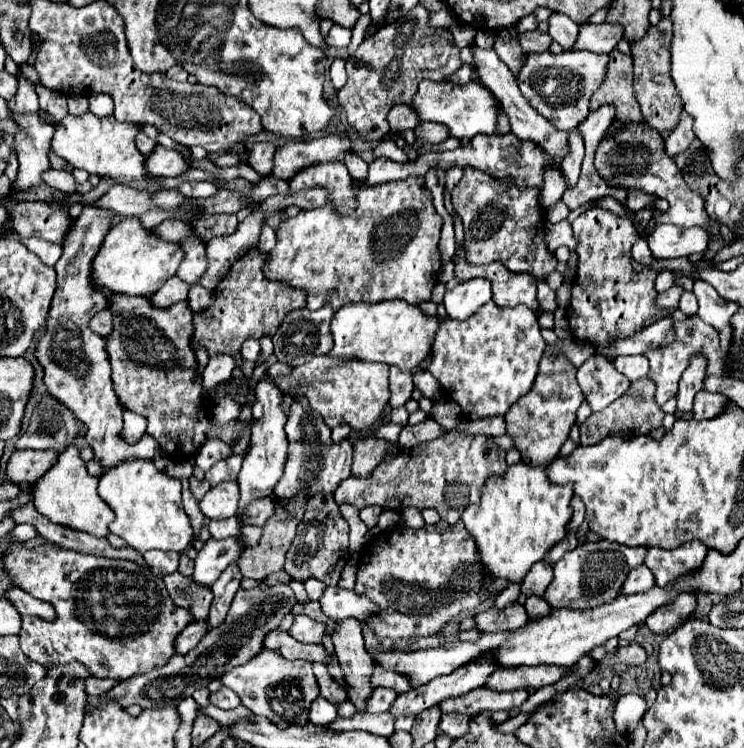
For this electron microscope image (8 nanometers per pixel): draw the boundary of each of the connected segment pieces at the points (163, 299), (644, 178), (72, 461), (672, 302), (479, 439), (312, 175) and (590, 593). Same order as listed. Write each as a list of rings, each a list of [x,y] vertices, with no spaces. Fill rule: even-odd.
[[[171,277],[157,293],[153,293],[153,297],[149,301],[155,307],[167,309],[179,301],[187,301],[187,293],[189,293],[189,285],[183,283],[179,277]]]
[[[629,123],[617,135],[605,137],[595,153],[595,169],[605,181],[613,181],[623,189],[639,189],[669,201],[667,223],[679,227],[703,227],[709,231],[709,215],[705,211],[705,199],[693,191],[681,177],[675,161],[665,153],[665,143],[647,123]]]
[[[67,447],[61,455],[57,465],[53,465],[37,483],[35,483],[35,499],[37,511],[45,515],[49,521],[57,525],[65,525],[77,531],[87,531],[95,537],[107,537],[107,525],[113,521],[111,507],[97,495],[97,479],[87,473],[85,461],[79,457],[77,447]]]
[[[671,287],[669,291],[663,291],[663,293],[659,293],[657,305],[675,311],[675,309],[679,309],[679,297],[681,297],[681,293],[683,293],[681,287]]]
[[[455,429],[445,431],[441,437],[405,449],[399,457],[383,461],[369,477],[347,477],[335,489],[335,503],[349,503],[357,509],[379,505],[387,511],[403,511],[407,507],[427,509],[433,507],[443,521],[457,523],[465,511],[465,501],[475,503],[487,479],[503,477],[507,471],[505,451],[491,441],[489,435],[469,435]]]
[[[329,161],[325,165],[311,165],[299,171],[291,181],[291,191],[303,191],[311,187],[323,187],[327,191],[329,205],[341,217],[357,209],[357,197],[353,191],[353,179],[347,167],[339,161]]]
[[[613,541],[581,543],[577,549],[565,553],[563,559],[555,563],[555,579],[543,593],[543,599],[549,603],[551,609],[567,607],[575,611],[587,611],[611,603],[615,595],[619,595],[619,589],[623,587],[627,573],[643,563],[645,553],[645,547],[627,547]]]

